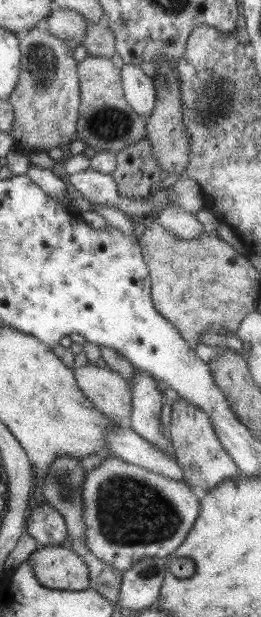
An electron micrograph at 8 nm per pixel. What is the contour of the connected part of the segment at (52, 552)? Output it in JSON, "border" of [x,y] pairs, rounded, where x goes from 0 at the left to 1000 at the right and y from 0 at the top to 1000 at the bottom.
{"border":[[[172,883],[107,900],[126,932],[180,955],[310,958],[341,953],[318,908],[241,883]]]}

